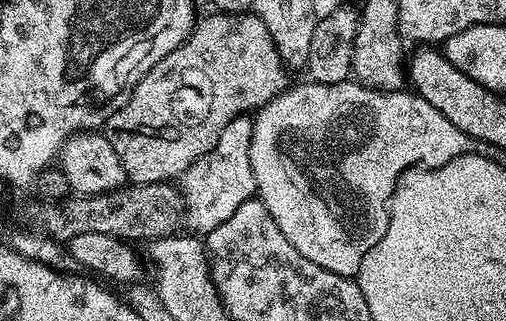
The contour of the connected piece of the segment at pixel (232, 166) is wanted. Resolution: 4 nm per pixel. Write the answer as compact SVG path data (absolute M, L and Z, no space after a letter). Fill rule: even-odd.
M247 113L239 114L218 136L218 144L203 154L178 178L178 185L184 195L184 213L187 225L207 232L226 220L247 198L257 193L254 172L250 168L250 140L252 139L252 118Z

